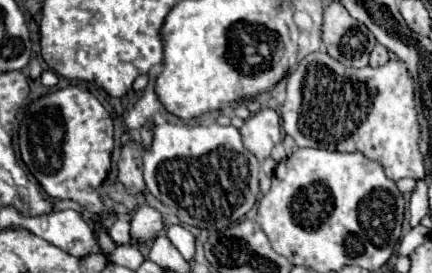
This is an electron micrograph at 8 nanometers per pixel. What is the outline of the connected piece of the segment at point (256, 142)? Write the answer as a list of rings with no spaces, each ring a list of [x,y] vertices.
[[[262,108],[244,122],[240,134],[244,146],[258,158],[258,162],[264,162],[272,148],[282,140],[278,112],[272,108]]]

